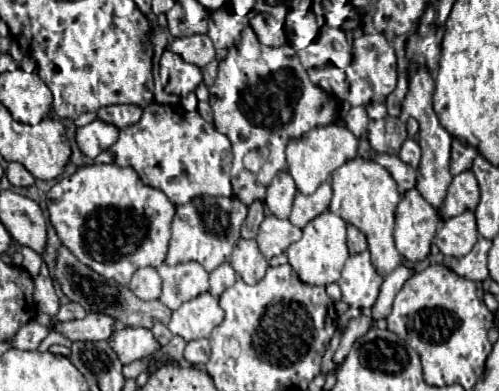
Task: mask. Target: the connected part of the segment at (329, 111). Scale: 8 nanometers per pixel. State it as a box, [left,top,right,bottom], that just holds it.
[210,27,338,205]

